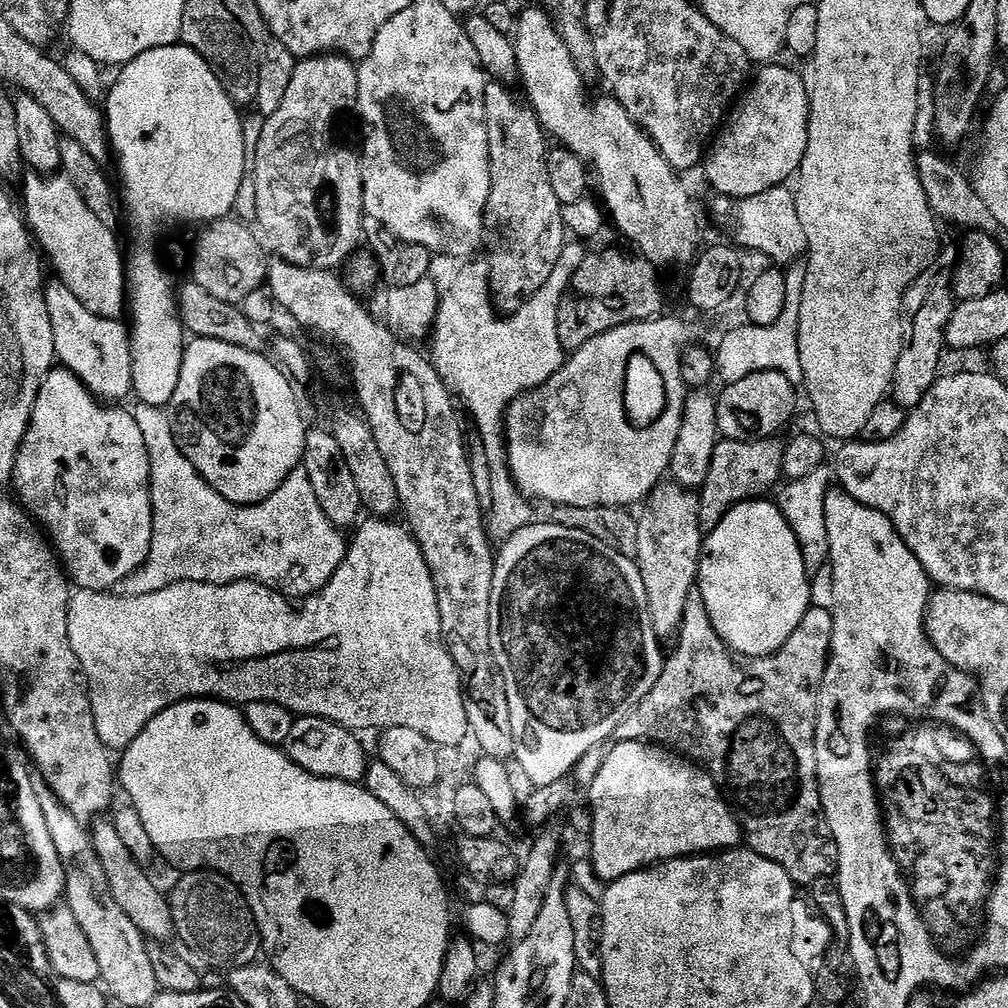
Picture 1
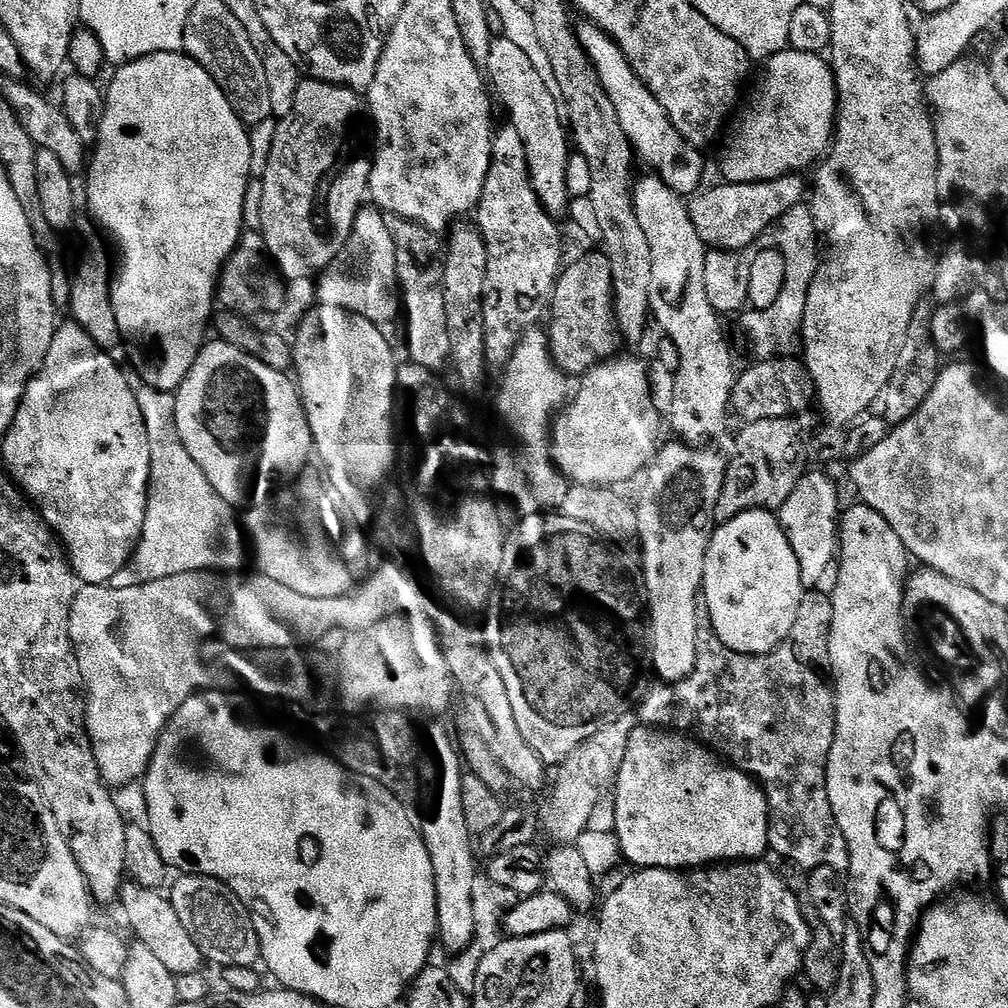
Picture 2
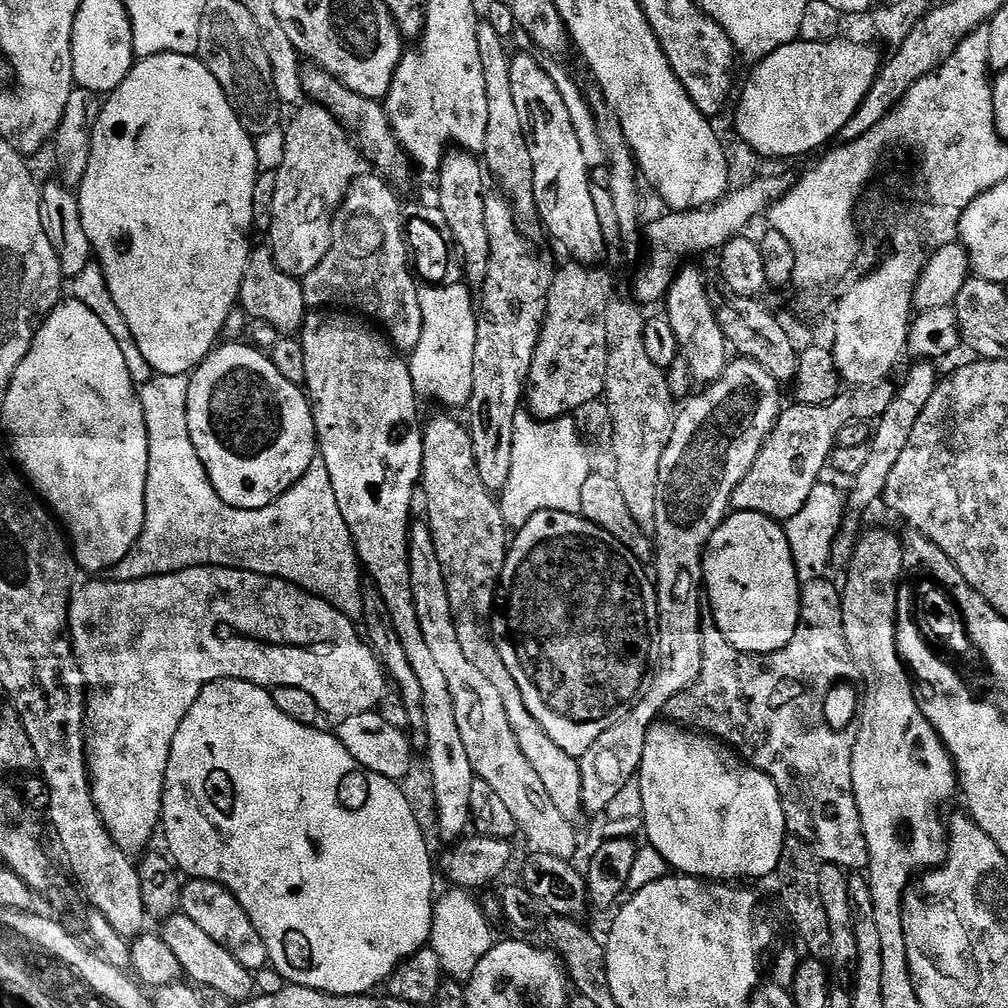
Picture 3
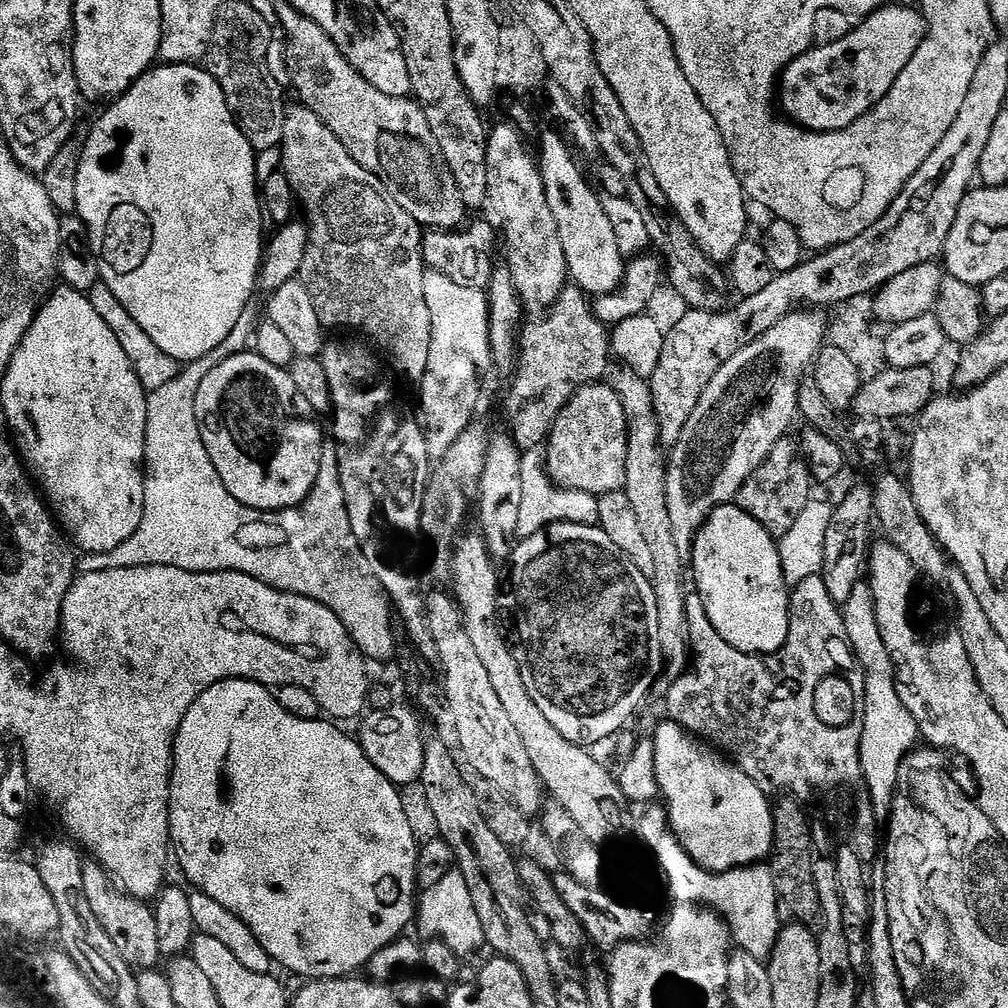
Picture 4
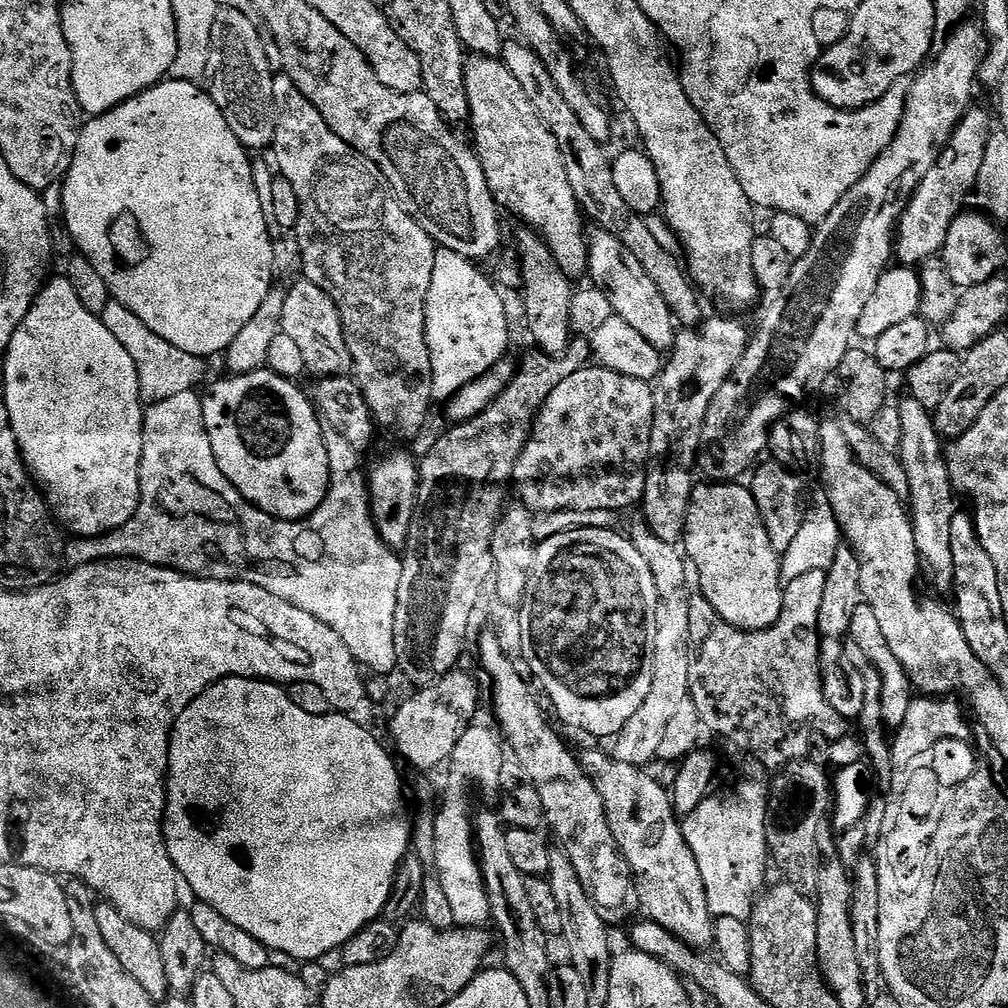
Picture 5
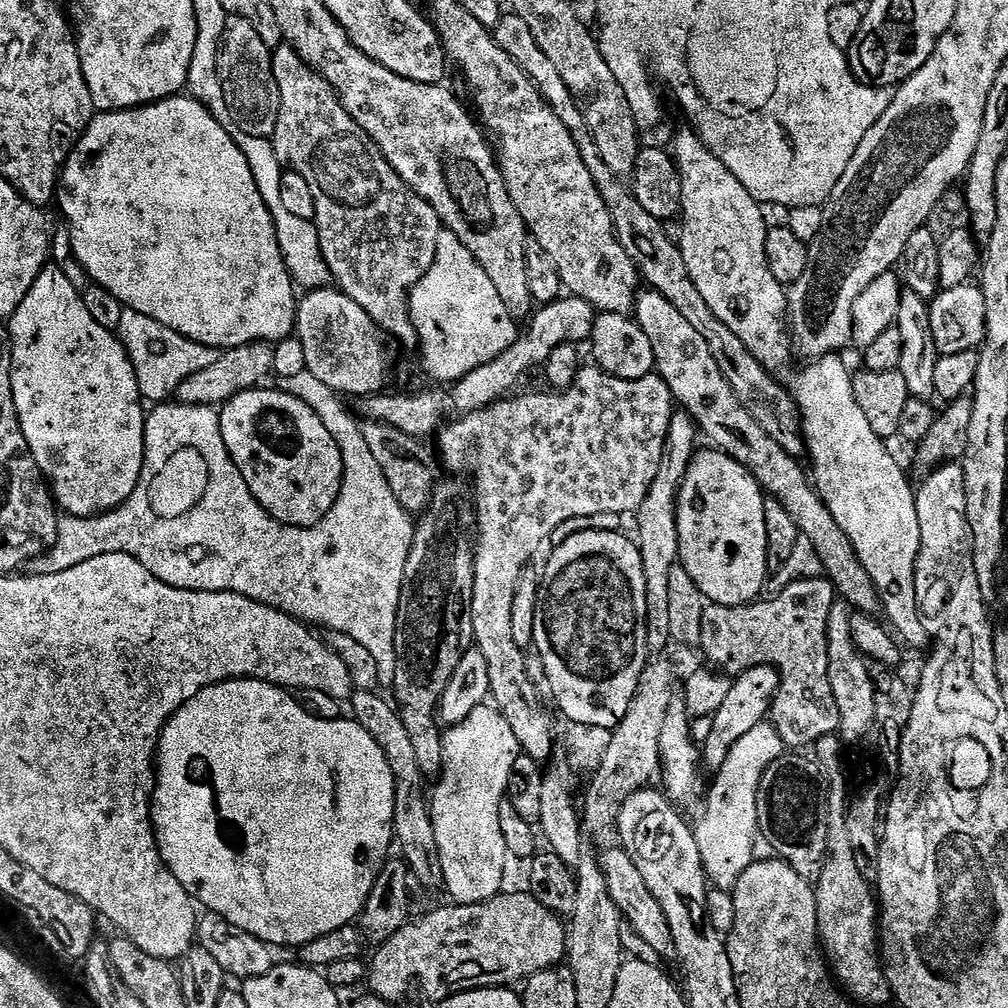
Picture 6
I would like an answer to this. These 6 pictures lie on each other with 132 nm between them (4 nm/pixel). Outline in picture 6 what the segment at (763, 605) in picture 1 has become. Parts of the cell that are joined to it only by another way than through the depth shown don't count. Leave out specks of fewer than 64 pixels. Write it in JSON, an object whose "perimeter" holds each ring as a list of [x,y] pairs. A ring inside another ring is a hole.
{"perimeter":[[[719,450],[697,451],[686,470],[678,502],[679,563],[694,578],[705,601],[722,606],[742,606],[753,603],[765,591],[770,579],[768,547],[766,546],[766,493],[752,477],[750,470]]]}

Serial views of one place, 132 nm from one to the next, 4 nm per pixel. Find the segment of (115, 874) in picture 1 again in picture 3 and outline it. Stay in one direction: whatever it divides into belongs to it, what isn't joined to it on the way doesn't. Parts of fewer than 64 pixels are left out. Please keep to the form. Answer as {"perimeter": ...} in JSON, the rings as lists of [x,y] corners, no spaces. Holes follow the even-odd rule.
{"perimeter":[[[183,914],[169,916],[167,920],[163,921],[162,928],[164,928],[162,935],[166,946],[170,946],[170,950],[174,952],[174,958],[178,958],[181,973],[193,985],[199,986],[201,989],[209,987],[218,990],[219,993],[226,994],[226,998],[232,1002],[252,999],[254,995],[253,973],[249,972],[246,966],[242,966],[242,962],[238,962],[238,958],[234,958],[234,954],[230,954],[230,950],[218,946],[218,942],[214,942],[214,938],[210,938],[210,934],[205,934],[197,924],[190,922],[188,916]]]}

